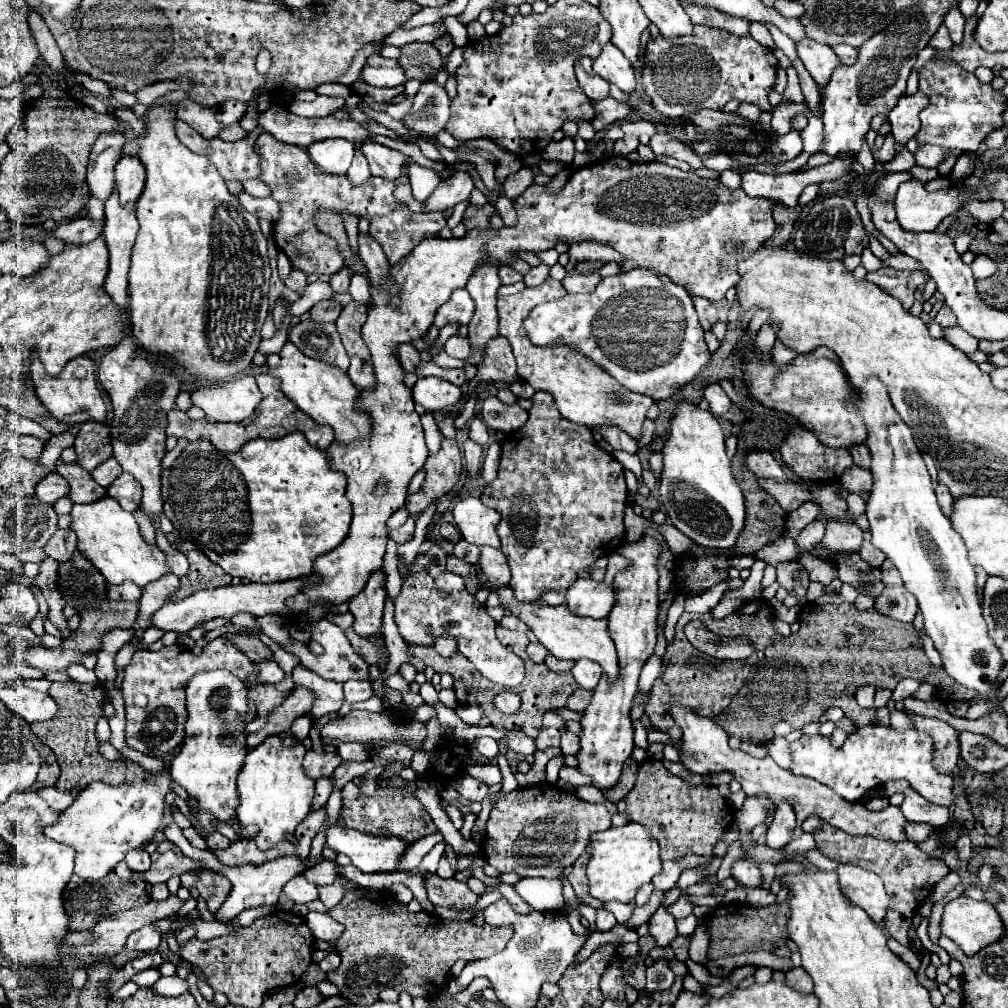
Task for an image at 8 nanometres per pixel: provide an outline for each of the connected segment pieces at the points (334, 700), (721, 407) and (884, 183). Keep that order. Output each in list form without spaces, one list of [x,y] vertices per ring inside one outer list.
[[[300,664],[293,669],[292,677],[296,686],[306,687],[315,694],[316,700],[311,710],[313,718],[339,711],[344,701],[343,684],[325,680]]]
[[[713,384],[713,386],[707,386],[707,392],[705,392],[705,400],[709,402],[709,410],[711,414],[715,416],[723,416],[729,412],[731,408],[731,398],[721,390],[719,384]]]
[[[893,172],[893,174],[887,174],[885,178],[877,180],[877,182],[873,184],[873,188],[879,188],[883,196],[885,196],[885,194],[895,196],[897,186],[899,186],[901,182],[905,182],[905,180],[909,180],[909,178],[911,178],[911,174],[909,174],[909,172]]]

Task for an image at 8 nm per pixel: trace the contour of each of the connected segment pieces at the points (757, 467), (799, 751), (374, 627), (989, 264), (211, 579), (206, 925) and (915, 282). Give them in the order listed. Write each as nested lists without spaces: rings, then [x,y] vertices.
[[[751,450],[751,454],[747,454],[745,464],[757,477],[787,480],[787,476],[783,474],[781,466],[779,466],[777,460],[771,456],[771,452]]]
[[[871,724],[859,728],[855,734],[847,736],[841,748],[833,748],[831,740],[825,736],[801,736],[791,746],[791,772],[799,776],[809,776],[829,788],[833,788],[841,798],[849,802],[861,800],[869,792],[877,792],[887,780],[907,780],[913,790],[925,796],[933,804],[951,806],[955,800],[955,790],[951,774],[939,774],[933,766],[933,740],[921,730],[899,732],[891,726]]]
[[[375,572],[363,592],[359,592],[349,602],[349,612],[353,614],[353,630],[367,638],[369,634],[375,634],[381,628],[383,622],[383,602],[385,602],[385,590],[381,588],[383,572]]]
[[[979,254],[979,256],[975,256],[975,260],[973,260],[973,264],[971,264],[971,268],[973,268],[973,276],[979,280],[981,278],[981,268],[985,266],[985,274],[993,274],[995,272],[995,262],[991,260],[991,258],[987,258],[985,254]]]
[[[179,540],[177,550],[181,550],[187,556],[189,572],[181,578],[179,588],[169,598],[171,602],[173,600],[183,600],[189,594],[193,594],[197,590],[203,590],[203,588],[219,588],[219,586],[229,586],[231,584],[231,576],[223,574],[223,570],[219,570],[219,566],[215,566],[209,558],[203,558],[203,552],[193,542]]]
[[[193,922],[195,930],[197,930],[197,938],[199,940],[211,940],[211,938],[217,938],[217,936],[223,936],[223,934],[229,934],[235,930],[235,926],[227,926],[227,924],[221,924],[221,922]]]
[[[881,268],[877,272],[869,272],[867,280],[883,288],[887,294],[895,296],[905,310],[911,308],[915,300],[915,290],[921,284],[927,284],[929,274],[926,271],[900,271],[894,268]]]

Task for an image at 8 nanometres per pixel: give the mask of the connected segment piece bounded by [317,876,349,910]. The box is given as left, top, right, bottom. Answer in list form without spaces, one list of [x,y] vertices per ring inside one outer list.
[[[337,876],[335,882],[333,882],[331,886],[317,886],[317,888],[319,888],[319,900],[325,904],[327,910],[333,908],[333,906],[337,906],[337,904],[341,902],[343,892],[345,892],[345,884],[347,884],[347,882],[349,882],[347,878]]]

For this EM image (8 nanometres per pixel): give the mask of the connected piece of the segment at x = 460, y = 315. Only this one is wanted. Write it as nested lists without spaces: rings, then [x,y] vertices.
[[[459,288],[451,294],[449,302],[443,304],[435,316],[435,326],[443,328],[449,322],[459,322],[459,324],[469,324],[473,316],[473,300],[465,288]]]

